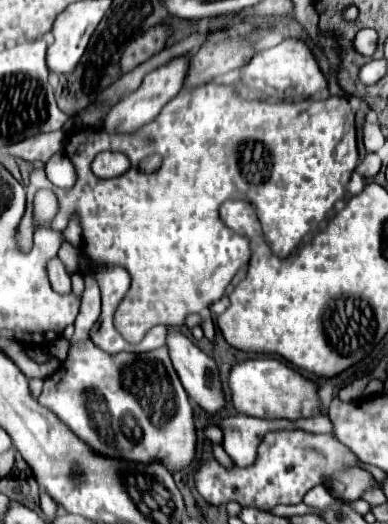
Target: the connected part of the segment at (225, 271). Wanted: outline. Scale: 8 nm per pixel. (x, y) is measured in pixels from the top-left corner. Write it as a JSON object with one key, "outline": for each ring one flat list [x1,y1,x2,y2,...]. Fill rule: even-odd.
{"outline":[[206,83,206,87,198,87,198,91,180,91,180,95,166,103,158,119,142,127,134,139,110,139,110,135,102,135,102,129,74,127,74,131,66,135,64,151,76,167,76,185,70,191,64,191,52,187,44,169,32,171,30,185,26,187,28,203,18,227,18,239,24,243,24,233,30,227,30,205,36,191,50,189,58,197,58,213,48,227,64,231,68,217,76,211,82,219,84,255,92,263,126,267,132,277,130,291,116,311,116,327,120,333,130,343,138,343,154,325,180,327,184,325,186,315,200,313,220,299,236,271,250,261,250,239,234,233,218,217,218,209,226,199,246,199,252,203,268,247,284,259,298,247,306,233,318,229,326,219,326,213,334,209,334,203,346,197,346,185,358,161,354,113,344,97,332,97,332,107,306,107,306,103,308,101,294,103,292,107,266,107,264,101,240,99,230,85],[104,149,124,153,130,159,132,169,114,179,98,179,90,171,90,163],[152,153,162,155,162,167,150,175,138,171,138,163],[242,165,250,165,250,181,246,179,248,173,244,173]]}

